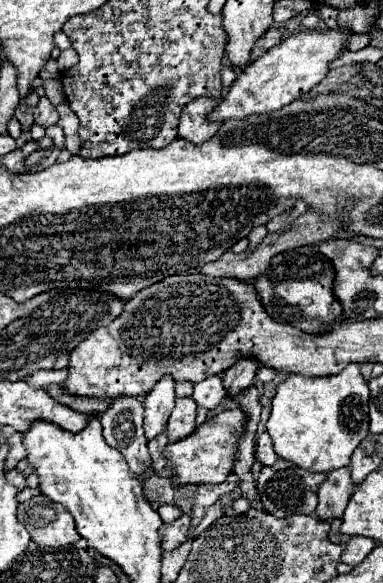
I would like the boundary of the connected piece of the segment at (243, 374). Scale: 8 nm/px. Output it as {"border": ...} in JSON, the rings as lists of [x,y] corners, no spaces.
{"border":[[[240,356],[236,360],[236,364],[232,364],[222,376],[224,388],[228,390],[228,396],[234,396],[236,392],[240,392],[240,388],[254,384],[254,376],[256,376],[258,368],[260,368],[260,362],[256,358]]]}

